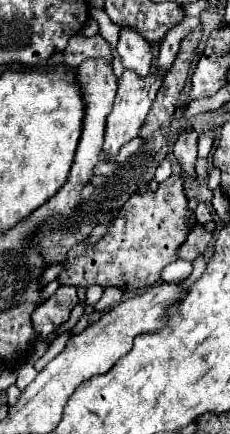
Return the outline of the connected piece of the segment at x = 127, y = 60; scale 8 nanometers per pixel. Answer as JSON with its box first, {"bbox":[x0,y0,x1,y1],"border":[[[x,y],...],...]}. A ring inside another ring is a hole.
{"bbox":[116,29,152,77],"border":[[[122,29],[116,49],[124,69],[134,71],[138,77],[146,77],[150,73],[152,47],[142,37],[136,37],[136,33],[130,29]]]}

